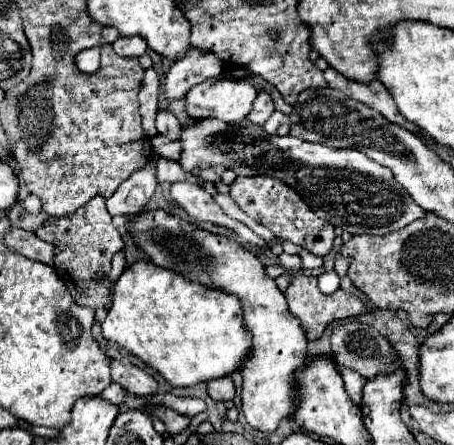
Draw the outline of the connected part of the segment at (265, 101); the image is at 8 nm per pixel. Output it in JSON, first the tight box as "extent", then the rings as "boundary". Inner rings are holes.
{"extent":[247,93,275,125],"boundary":[[[259,93],[257,99],[253,101],[253,109],[251,109],[251,113],[247,115],[247,119],[249,119],[251,123],[255,123],[255,125],[265,125],[265,121],[271,117],[273,111],[275,111],[275,109],[273,109],[271,97],[269,97],[267,93]]]}

